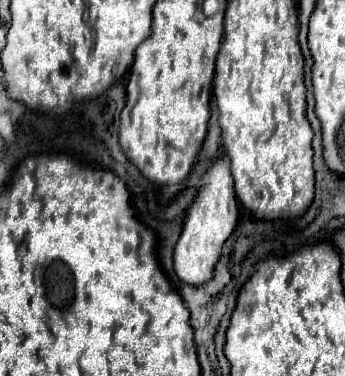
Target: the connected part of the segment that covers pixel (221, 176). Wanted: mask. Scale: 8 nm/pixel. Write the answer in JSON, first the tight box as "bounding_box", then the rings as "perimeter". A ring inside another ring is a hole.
{"bounding_box":[173,158,241,286],"perimeter":[[[217,158],[215,164],[201,178],[201,184],[203,184],[201,192],[197,194],[195,202],[187,212],[179,242],[175,246],[175,256],[173,256],[177,276],[191,286],[201,286],[213,278],[215,264],[223,254],[223,246],[231,236],[231,232],[235,230],[241,216],[239,202],[233,194],[233,178],[231,178],[227,158]]]}

